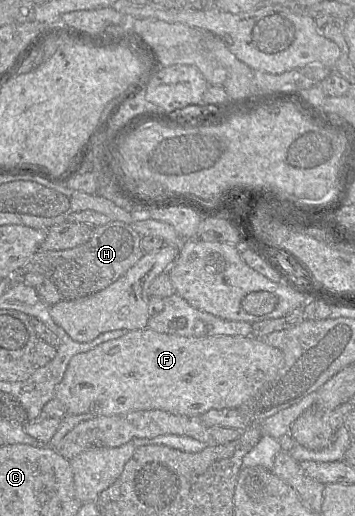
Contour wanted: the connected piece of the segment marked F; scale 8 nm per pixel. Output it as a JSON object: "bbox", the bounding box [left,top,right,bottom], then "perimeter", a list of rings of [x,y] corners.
{"bbox":[54,327,283,416],"perimeter":[[[147,327],[131,330],[120,338],[74,355],[54,397],[64,404],[69,415],[113,416],[159,409],[179,415],[201,416],[210,410],[239,407],[271,381],[283,364],[282,351],[270,346],[264,339],[239,335],[180,336],[156,332]]]}

